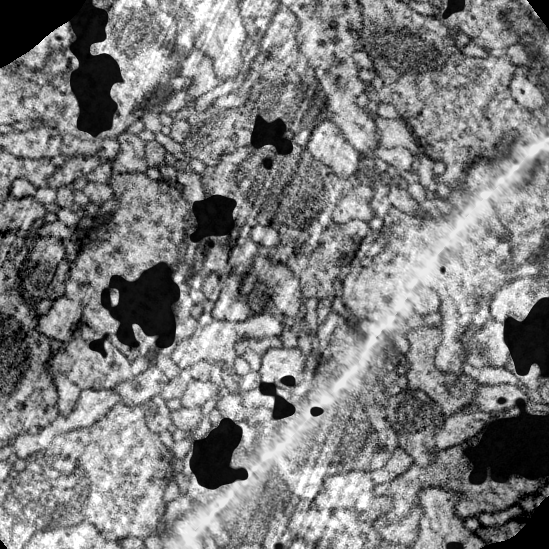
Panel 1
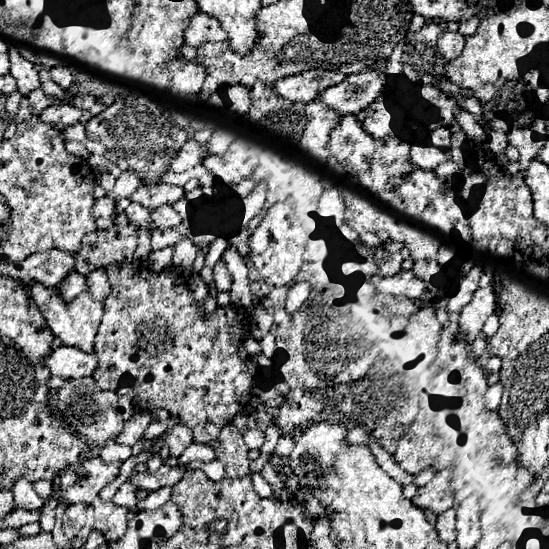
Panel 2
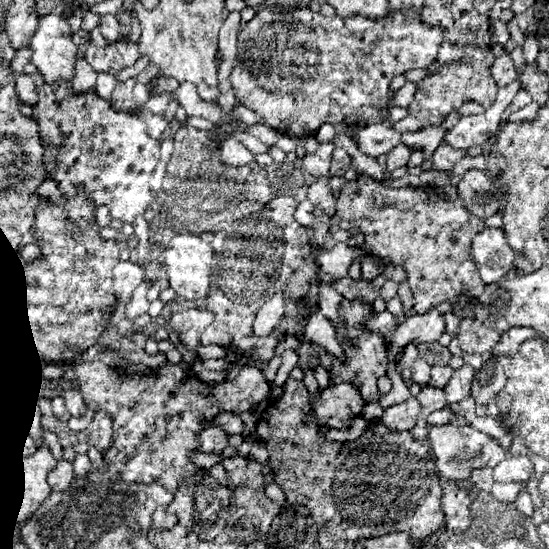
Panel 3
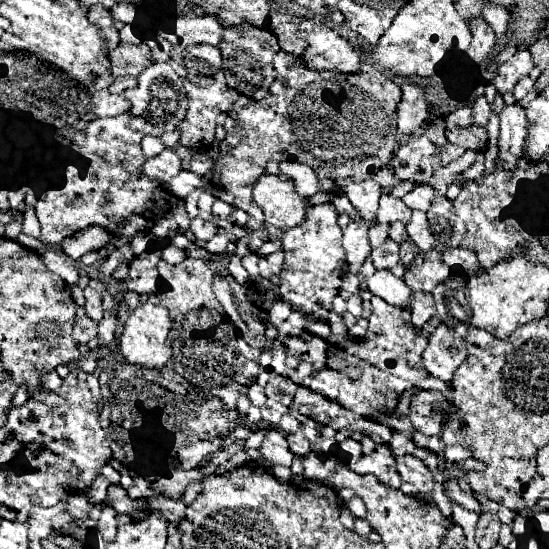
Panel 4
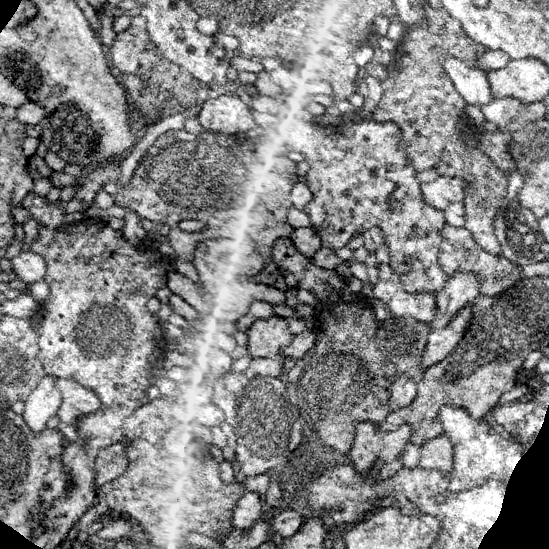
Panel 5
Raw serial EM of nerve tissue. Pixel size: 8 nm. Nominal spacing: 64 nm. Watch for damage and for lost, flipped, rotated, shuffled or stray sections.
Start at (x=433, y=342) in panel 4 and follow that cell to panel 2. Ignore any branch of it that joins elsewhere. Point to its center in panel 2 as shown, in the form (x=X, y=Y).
(x=65, y=361)

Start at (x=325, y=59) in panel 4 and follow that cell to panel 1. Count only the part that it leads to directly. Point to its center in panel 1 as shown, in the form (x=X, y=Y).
(x=353, y=490)

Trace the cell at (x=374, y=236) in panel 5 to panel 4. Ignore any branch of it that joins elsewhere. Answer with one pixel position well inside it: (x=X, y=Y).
(x=167, y=165)

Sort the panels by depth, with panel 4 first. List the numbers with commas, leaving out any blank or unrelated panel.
4, 3, 1, 2, 5

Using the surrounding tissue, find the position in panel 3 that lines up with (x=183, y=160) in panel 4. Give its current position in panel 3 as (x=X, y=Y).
(x=226, y=445)

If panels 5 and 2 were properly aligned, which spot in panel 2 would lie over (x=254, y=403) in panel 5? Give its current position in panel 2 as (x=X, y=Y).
(x=157, y=148)

